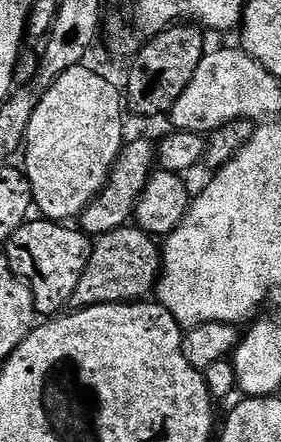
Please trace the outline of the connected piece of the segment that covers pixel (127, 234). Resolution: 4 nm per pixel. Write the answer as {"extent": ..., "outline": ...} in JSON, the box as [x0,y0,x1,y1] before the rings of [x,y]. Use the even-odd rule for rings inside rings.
{"extent":[69,226,160,310],"outline":[[[136,226],[103,232],[97,238],[91,247],[89,262],[83,276],[69,303],[76,310],[90,308],[93,305],[125,303],[135,299],[140,281],[144,278],[143,273],[160,258],[157,243],[143,229]]]}

